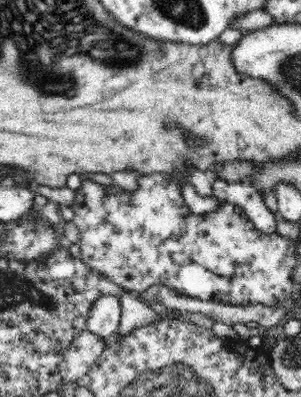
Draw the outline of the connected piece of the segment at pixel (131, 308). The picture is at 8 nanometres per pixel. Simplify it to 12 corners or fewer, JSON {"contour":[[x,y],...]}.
{"contour":[[123,289],[119,329],[110,342],[160,319],[148,303]]}

